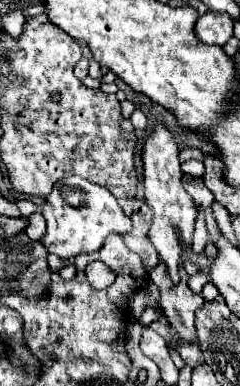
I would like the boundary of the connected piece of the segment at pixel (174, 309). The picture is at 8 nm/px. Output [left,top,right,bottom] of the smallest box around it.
[149,264,203,342]

